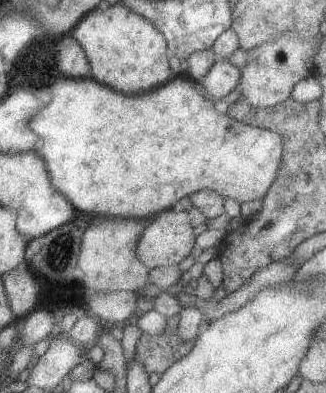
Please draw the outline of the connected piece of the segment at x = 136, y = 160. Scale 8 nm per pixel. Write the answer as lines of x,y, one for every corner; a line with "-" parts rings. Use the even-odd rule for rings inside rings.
66,75
58,83
52,85
52,96
54,103
45,105
45,108
38,113
38,117
33,119
31,126
35,132
40,131
40,145
38,151
46,157
48,165
50,165
50,173
54,177
54,185
58,185
58,189
62,189
62,193
66,193
74,202
78,211
84,213
92,213
92,215
106,215
104,218
150,218
153,219
158,214
168,210
177,209
178,201
184,197
192,197
195,193
203,189
214,190
224,199
232,198
241,204
244,202
257,201
264,199
269,193
270,186
276,181
279,174
280,166
283,160
283,139
278,132
273,132
268,128
251,126
240,120
231,118
228,114
220,115
214,109
212,99
206,99
206,91
202,83
198,83
194,78
182,77
176,75
175,78
149,92
142,94
129,94
118,91
112,86
102,83
95,77
92,78
71,78
-
152,185
160,189
160,193
152,193

